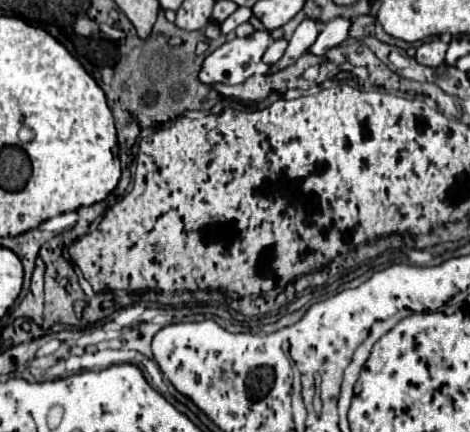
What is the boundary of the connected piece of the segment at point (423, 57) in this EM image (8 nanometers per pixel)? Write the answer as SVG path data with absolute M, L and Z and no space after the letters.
M435 39L435 41L423 43L421 47L417 47L415 61L421 65L427 65L427 67L439 67L445 59L445 51L447 51L447 45L443 41Z

